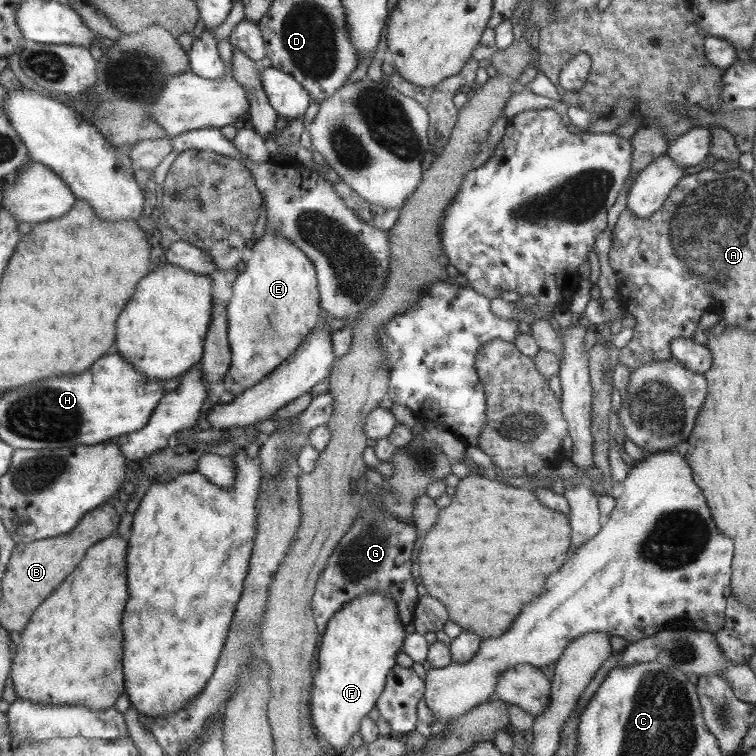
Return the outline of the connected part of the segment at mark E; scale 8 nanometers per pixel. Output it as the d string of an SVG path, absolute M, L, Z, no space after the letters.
M265 228L264 235L251 248L251 256L241 265L237 277L231 285L231 295L224 304L225 318L228 318L228 345L231 347L231 364L228 372L231 380L240 390L247 389L264 381L272 370L285 360L312 332L317 324L317 282L313 272L313 262L295 244L283 239L272 230Z

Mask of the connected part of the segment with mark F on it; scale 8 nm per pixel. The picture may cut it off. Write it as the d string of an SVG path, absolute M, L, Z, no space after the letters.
M374 592L352 598L328 620L317 652L318 668L313 673L308 709L312 716L313 730L317 731L317 737L327 742L327 745L337 755L345 748L349 738L360 730L361 719L367 717L367 712L376 706L377 697L384 690L388 672L392 666L396 665L395 655L401 651L405 636L403 626L393 599Z

